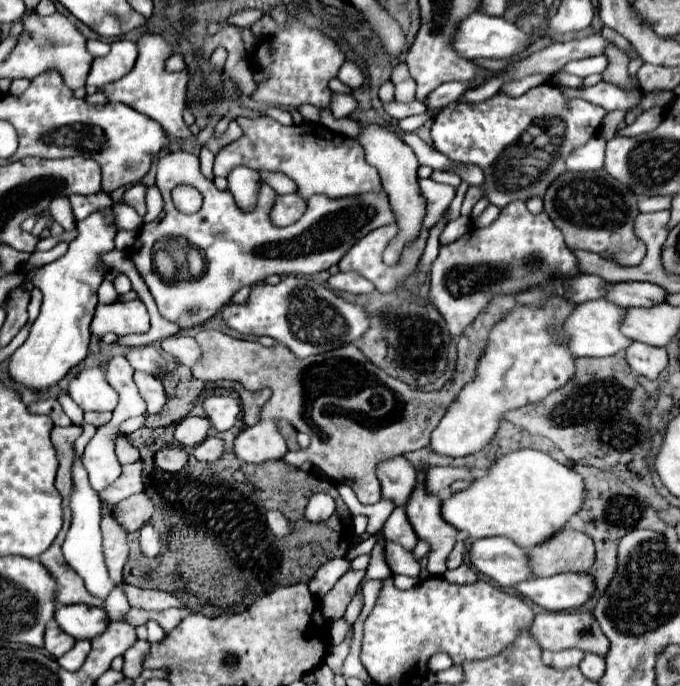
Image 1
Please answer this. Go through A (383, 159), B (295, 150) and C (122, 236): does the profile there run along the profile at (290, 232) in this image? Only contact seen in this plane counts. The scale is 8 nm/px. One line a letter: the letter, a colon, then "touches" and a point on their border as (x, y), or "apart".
A: touches (390, 204)
B: touches (309, 198)
C: touches (134, 241)

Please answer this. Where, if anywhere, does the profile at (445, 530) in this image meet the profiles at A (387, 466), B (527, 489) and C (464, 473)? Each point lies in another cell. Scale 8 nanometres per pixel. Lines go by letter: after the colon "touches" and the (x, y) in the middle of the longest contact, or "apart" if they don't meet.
A: touches (412, 489)
B: touches (445, 519)
C: touches (427, 488)

